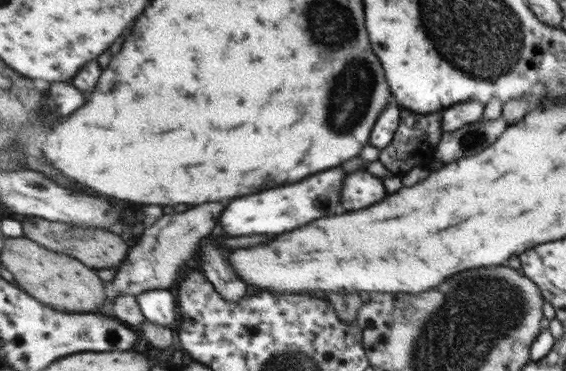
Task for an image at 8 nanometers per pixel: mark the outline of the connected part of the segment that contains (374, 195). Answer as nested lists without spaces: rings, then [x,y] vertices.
[[[357,171],[351,175],[345,175],[345,189],[341,189],[341,205],[345,205],[347,211],[365,209],[385,197],[383,185],[377,177]]]

